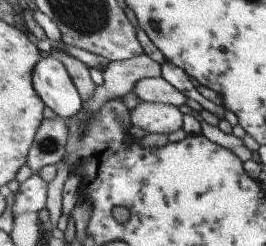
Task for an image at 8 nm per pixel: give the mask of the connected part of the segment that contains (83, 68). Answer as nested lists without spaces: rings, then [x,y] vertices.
[[[51,42],[51,52],[55,59],[60,59],[61,63],[65,65],[65,69],[69,71],[71,79],[73,79],[73,85],[77,87],[77,91],[81,95],[83,101],[87,101],[93,97],[96,90],[96,85],[93,83],[90,75],[90,68],[79,61],[79,59],[69,57],[69,53],[63,51],[63,43]]]

